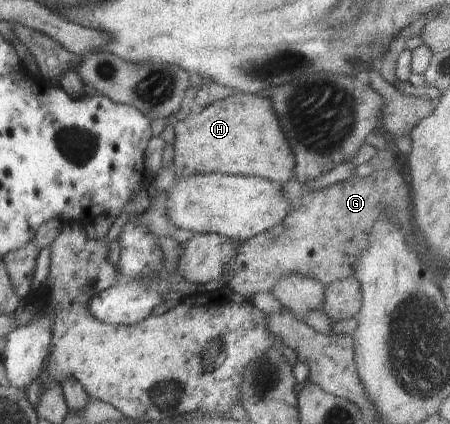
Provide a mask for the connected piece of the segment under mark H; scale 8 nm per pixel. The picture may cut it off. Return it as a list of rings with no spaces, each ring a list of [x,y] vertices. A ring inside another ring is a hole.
[[[234,94],[227,100],[216,101],[203,110],[195,110],[185,120],[174,125],[175,154],[174,169],[176,178],[197,174],[223,173],[249,174],[263,176],[279,185],[290,182],[294,168],[294,158],[289,152],[283,132],[277,124],[269,98],[251,96],[251,94]],[[231,160],[241,160],[239,172],[233,172]]]

